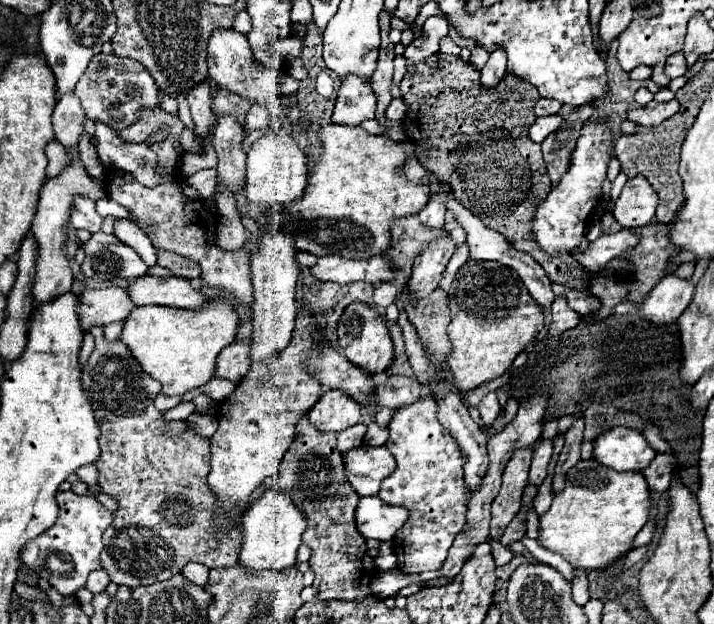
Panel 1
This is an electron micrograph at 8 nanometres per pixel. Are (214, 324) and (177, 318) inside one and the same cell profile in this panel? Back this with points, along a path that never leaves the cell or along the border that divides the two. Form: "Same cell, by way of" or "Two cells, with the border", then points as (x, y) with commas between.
Same cell, by way of (214, 320)

